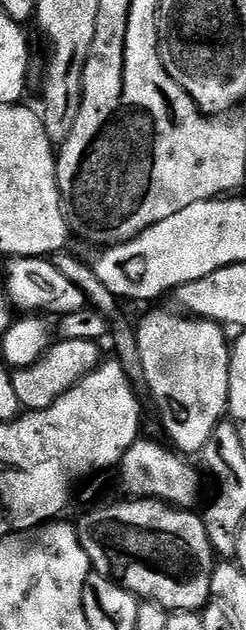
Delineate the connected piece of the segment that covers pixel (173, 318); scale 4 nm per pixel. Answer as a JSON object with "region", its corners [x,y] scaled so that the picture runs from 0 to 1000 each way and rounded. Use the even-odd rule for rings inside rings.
{"region":[[[634,490],[593,498],[549,524],[569,579],[585,584],[581,603],[602,605],[650,648],[667,681],[683,686],[679,698],[736,721],[780,722],[764,719],[825,714],[866,698],[862,686],[927,648],[935,541],[911,537],[915,524],[882,511],[711,495]]]}

